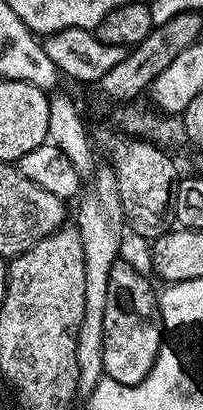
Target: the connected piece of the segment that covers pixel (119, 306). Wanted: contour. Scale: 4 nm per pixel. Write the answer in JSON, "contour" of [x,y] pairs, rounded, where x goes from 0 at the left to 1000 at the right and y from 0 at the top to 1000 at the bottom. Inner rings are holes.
{"contour":[[[596,632],[562,639],[532,680],[532,720],[512,739],[502,907],[596,939],[665,939],[709,927],[729,905],[749,905],[778,856],[808,839],[768,705],[714,683],[724,678],[704,668]]]}

